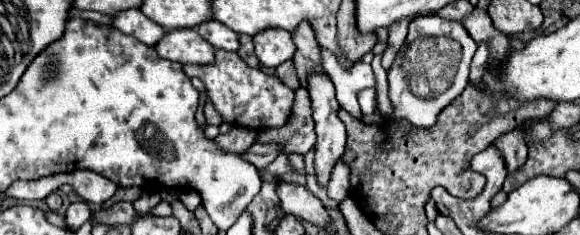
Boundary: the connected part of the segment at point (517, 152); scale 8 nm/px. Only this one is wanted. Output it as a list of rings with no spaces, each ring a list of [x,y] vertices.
[[[512,129],[512,131],[504,133],[504,135],[500,135],[494,145],[502,151],[508,171],[516,171],[516,169],[520,169],[524,165],[528,147],[526,147],[524,137],[520,137],[520,129]]]

